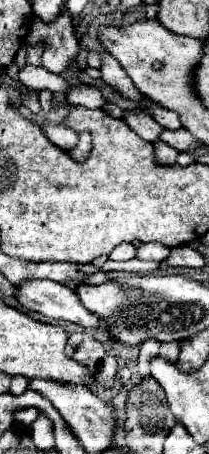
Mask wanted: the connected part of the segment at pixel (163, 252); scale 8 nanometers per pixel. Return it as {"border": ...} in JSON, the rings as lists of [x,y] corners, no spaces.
{"border":[[[140,243],[138,259],[142,261],[164,261],[170,255],[170,249],[162,243]]]}

